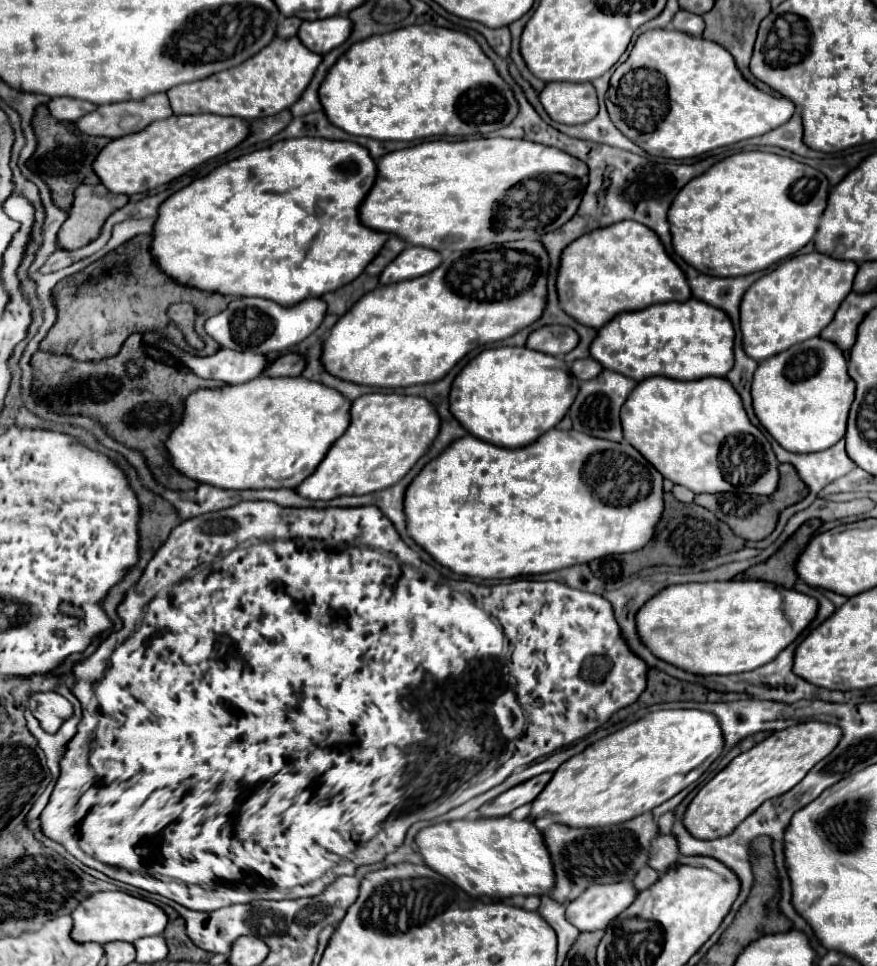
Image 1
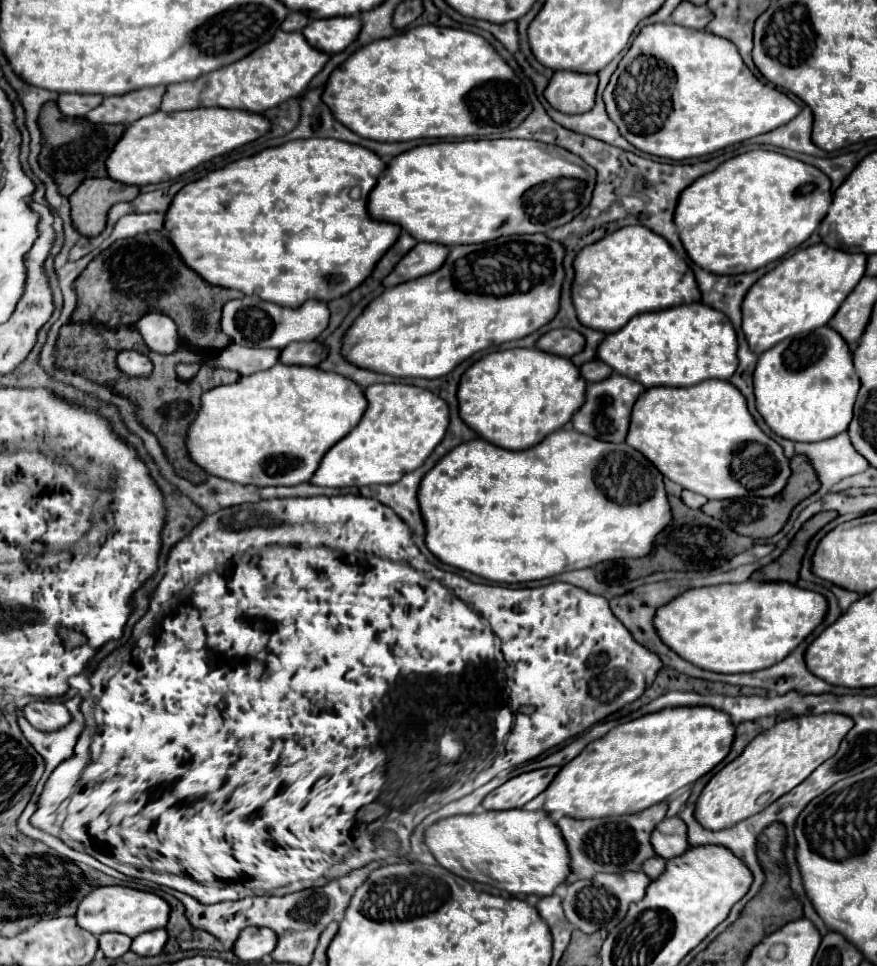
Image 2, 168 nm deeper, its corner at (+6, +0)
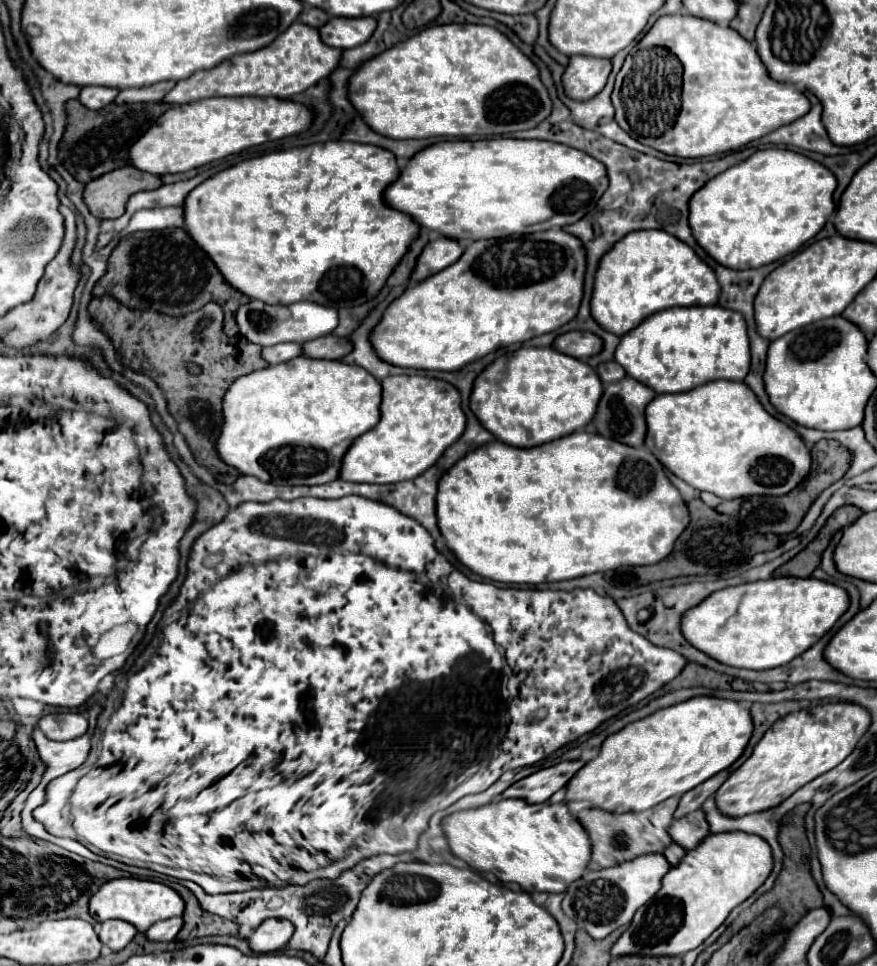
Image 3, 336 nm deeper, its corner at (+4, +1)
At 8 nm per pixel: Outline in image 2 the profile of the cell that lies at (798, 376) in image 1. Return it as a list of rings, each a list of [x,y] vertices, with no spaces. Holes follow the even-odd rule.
[[[820,326],[812,332],[798,334],[778,342],[772,350],[760,354],[758,366],[754,370],[754,394],[758,412],[778,436],[796,442],[818,442],[848,430],[858,390],[860,378],[854,370],[850,348],[844,342],[844,338],[830,326]]]

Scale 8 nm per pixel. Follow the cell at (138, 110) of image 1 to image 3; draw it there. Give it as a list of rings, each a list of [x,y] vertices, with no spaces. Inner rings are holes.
[[[162,81],[150,87],[140,87],[140,89],[124,89],[118,93],[114,99],[116,105],[124,103],[160,103],[164,95],[174,87],[174,81]]]

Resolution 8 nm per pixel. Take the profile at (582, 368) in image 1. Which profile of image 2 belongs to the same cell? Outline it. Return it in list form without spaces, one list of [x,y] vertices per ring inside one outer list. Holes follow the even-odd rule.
[[[590,360],[590,362],[586,362],[582,368],[580,368],[580,372],[582,372],[582,376],[584,376],[584,380],[586,382],[600,382],[600,380],[604,380],[604,378],[608,378],[608,374],[612,374],[612,368],[608,366],[608,364],[604,364],[602,360]]]

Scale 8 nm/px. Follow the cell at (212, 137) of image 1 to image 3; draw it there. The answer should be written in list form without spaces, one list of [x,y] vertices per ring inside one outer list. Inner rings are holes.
[[[216,97],[170,107],[162,117],[130,147],[128,165],[154,173],[184,173],[194,167],[224,159],[242,149],[296,135],[308,129],[312,111],[292,101],[258,101],[258,97]]]

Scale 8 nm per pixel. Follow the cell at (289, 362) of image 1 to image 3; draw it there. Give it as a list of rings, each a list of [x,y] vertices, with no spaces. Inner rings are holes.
[[[326,335],[302,343],[302,355],[310,359],[342,359],[350,351],[352,351],[350,341],[334,335]]]

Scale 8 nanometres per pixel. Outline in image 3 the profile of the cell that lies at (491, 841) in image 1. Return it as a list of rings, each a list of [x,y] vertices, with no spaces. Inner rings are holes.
[[[500,799],[478,809],[458,811],[444,817],[442,831],[454,857],[462,859],[476,871],[496,875],[496,879],[500,879],[502,883],[518,883],[526,893],[564,893],[572,881],[584,875],[590,861],[590,841],[578,825],[578,819],[568,813],[564,803],[528,805],[522,799]]]

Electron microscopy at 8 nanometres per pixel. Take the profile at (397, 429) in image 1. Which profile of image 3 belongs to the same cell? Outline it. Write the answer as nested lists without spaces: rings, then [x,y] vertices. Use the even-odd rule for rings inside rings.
[[[394,375],[382,383],[380,421],[362,433],[342,457],[340,479],[354,483],[398,483],[424,473],[466,427],[460,393],[442,379]]]

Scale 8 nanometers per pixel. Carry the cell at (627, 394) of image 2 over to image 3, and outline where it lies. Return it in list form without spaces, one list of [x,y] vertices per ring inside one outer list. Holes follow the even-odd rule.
[[[624,377],[622,381],[604,385],[604,393],[598,403],[598,411],[592,419],[592,425],[602,437],[616,439],[620,443],[632,445],[632,447],[642,447],[644,445],[644,435],[646,435],[646,421],[644,421],[644,409],[652,401],[656,393],[642,385],[640,381],[634,381],[632,377]]]

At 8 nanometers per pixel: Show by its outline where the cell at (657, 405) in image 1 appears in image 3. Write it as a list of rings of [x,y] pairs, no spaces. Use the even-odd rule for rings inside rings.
[[[710,381],[686,393],[660,393],[646,407],[646,439],[644,445],[656,459],[698,491],[710,491],[720,499],[736,499],[750,495],[786,495],[810,471],[808,445],[782,421],[762,409],[756,395],[742,381]]]

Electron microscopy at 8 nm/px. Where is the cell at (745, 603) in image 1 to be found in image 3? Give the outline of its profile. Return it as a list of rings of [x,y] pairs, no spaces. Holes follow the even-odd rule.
[[[774,577],[766,581],[742,583],[736,587],[726,587],[720,591],[710,593],[702,603],[688,609],[682,617],[682,635],[684,639],[696,647],[698,651],[706,653],[708,657],[716,659],[718,663],[740,667],[740,669],[774,669],[780,667],[806,649],[814,645],[824,633],[828,633],[838,617],[848,609],[848,595],[844,589],[830,585],[818,579],[796,579],[796,577]]]

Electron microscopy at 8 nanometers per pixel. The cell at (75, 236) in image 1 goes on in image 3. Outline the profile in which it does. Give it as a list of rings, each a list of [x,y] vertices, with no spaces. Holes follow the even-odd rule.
[[[122,167],[90,181],[82,197],[96,219],[118,219],[132,193],[158,189],[160,185],[160,177],[142,173],[134,167]]]

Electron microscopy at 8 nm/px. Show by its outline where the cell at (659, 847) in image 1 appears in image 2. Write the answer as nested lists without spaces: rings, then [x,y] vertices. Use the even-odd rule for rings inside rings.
[[[678,816],[664,818],[652,832],[652,846],[662,858],[676,858],[688,850],[688,828]]]

